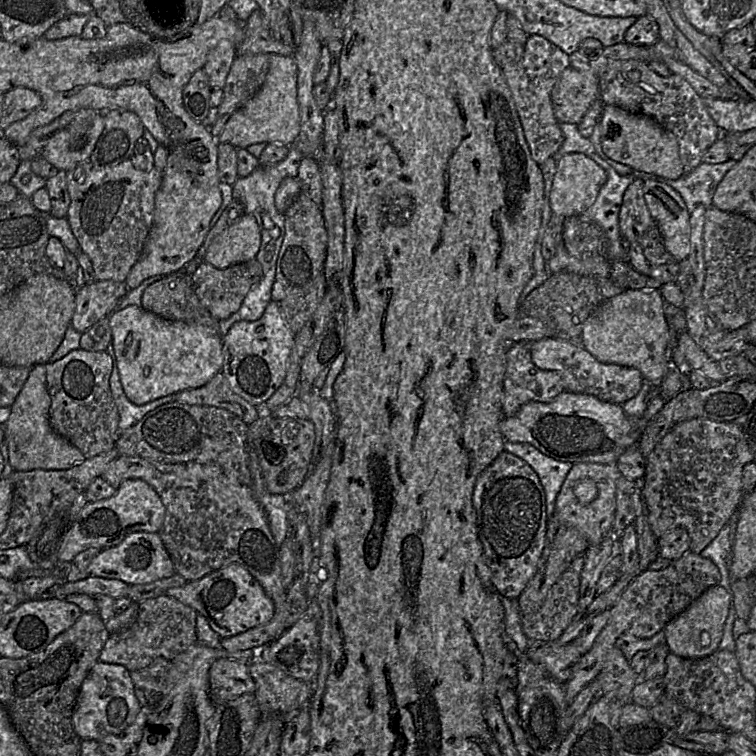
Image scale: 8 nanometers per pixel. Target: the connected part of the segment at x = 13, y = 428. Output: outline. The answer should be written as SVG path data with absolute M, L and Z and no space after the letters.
M38 364L31 367L27 381L10 407L11 414L4 424L9 462L14 471L63 470L86 459L77 447L53 430L49 422L50 406L45 364Z

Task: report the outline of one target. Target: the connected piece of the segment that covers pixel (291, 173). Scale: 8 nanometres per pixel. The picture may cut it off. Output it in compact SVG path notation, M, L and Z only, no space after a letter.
M292 148L282 162L259 167L234 183L233 198L244 204L248 214L263 210L279 228L280 236L275 242L276 254L281 248L284 234L284 215L276 207L276 192L284 179L297 176L304 157L306 156L298 148Z

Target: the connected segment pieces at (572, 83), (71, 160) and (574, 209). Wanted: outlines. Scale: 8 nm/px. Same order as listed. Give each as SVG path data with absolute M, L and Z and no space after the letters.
M571 66L563 70L551 92L554 115L559 123L578 125L597 100L599 100L597 76Z
M87 108L65 112L50 123L35 129L26 142L18 147L19 158L28 161L43 158L58 170L71 170L89 160L103 128L104 119L100 111Z
M582 153L553 158L556 160L556 171L547 198L552 216L579 216L595 202L601 187L606 182L606 172L594 160Z

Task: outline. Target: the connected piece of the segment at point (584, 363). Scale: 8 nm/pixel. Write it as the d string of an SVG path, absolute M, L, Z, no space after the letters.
M549 337L533 342L531 358L540 369L559 372L564 380L565 391L592 395L609 403L622 405L631 400L639 393L644 383L644 378L637 369L602 363L582 345L562 339Z

